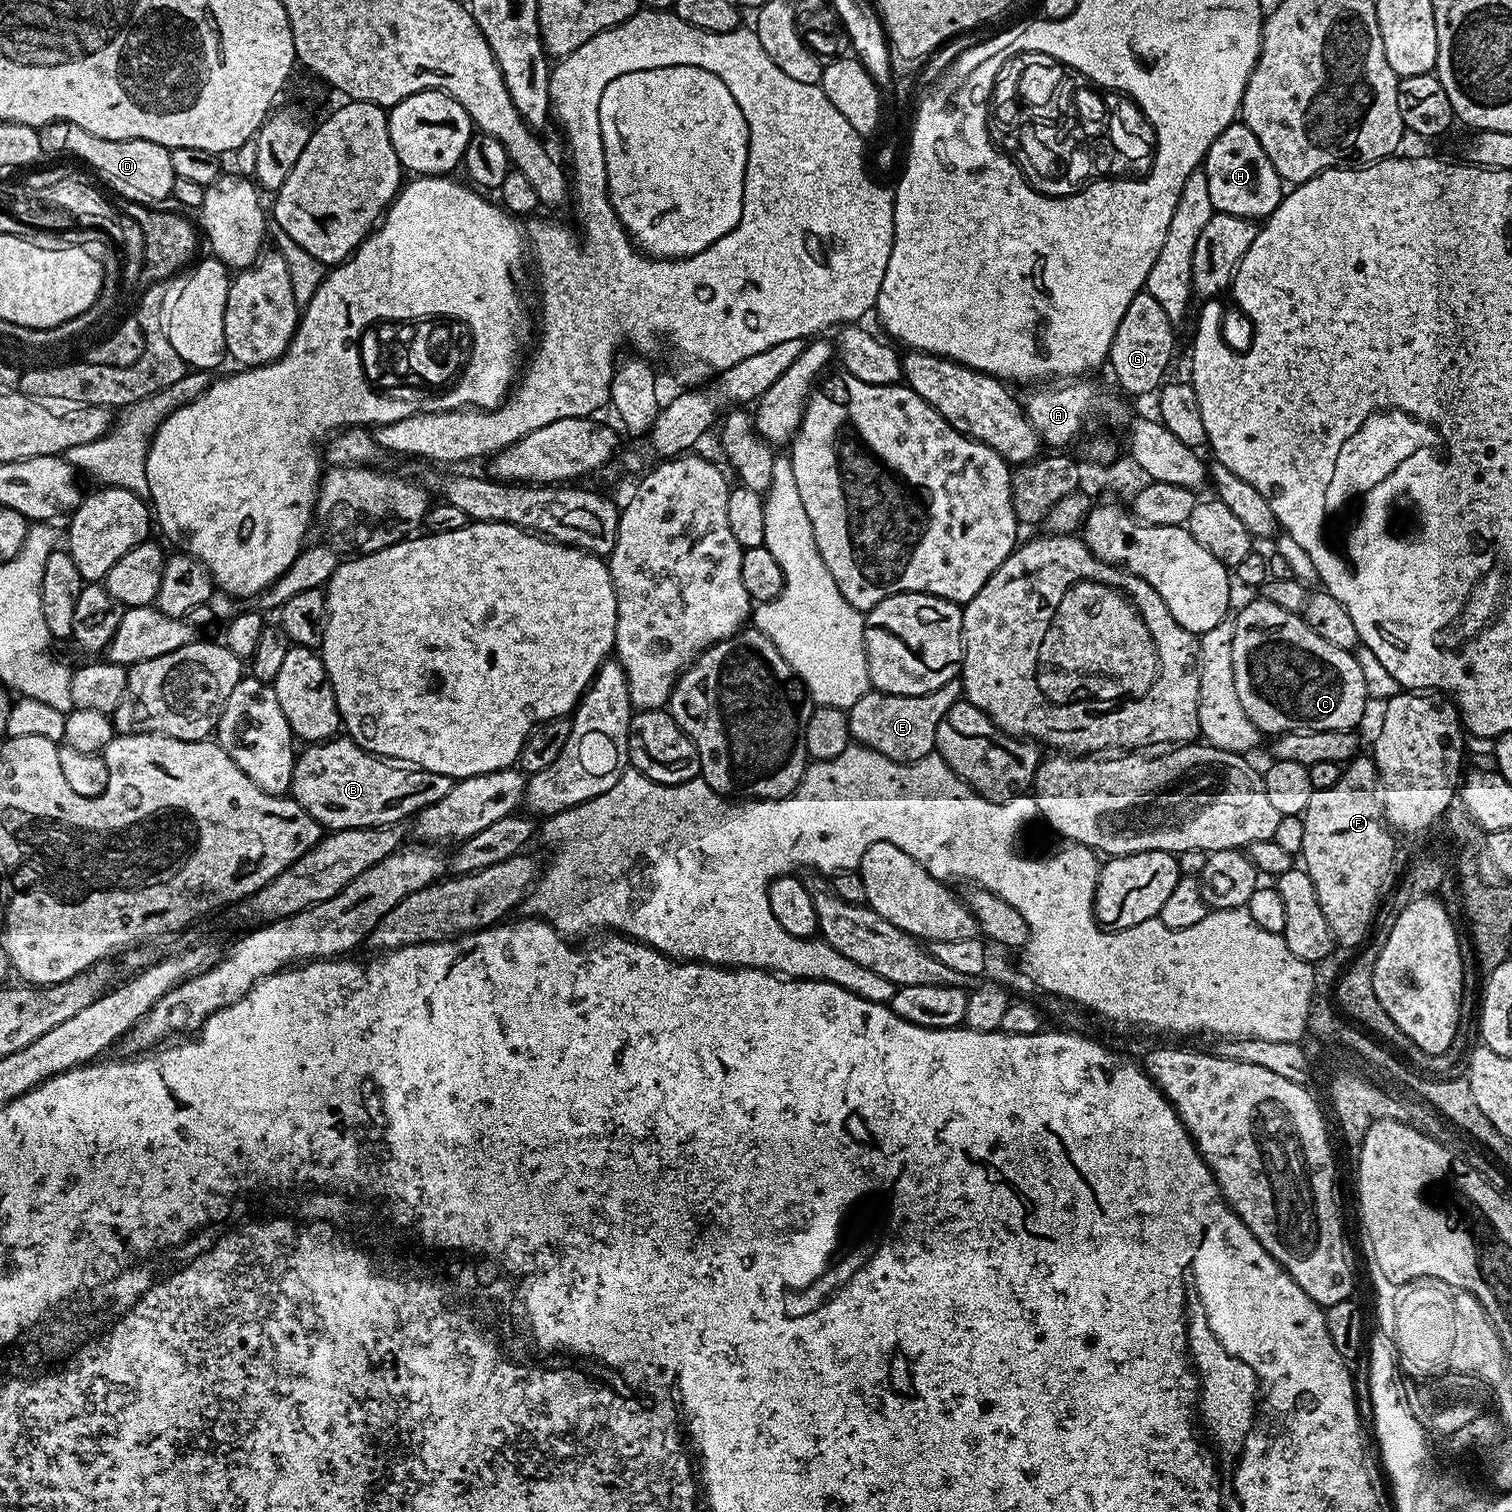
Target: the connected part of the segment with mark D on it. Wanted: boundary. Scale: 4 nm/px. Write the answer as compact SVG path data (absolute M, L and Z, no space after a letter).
M57 120L55 124L46 124L39 129L40 151L69 152L80 160L85 160L96 171L96 176L112 192L117 192L120 200L133 200L139 204L160 206L172 195L172 187L176 181L174 166L170 163L170 151L158 142L146 142L142 138L133 140L111 140L98 138L98 134L90 134L90 130L82 130L82 126L68 124L65 120Z

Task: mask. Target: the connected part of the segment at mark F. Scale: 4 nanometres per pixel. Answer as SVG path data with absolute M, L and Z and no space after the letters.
M1360 754L1355 758L1347 761L1346 767L1341 771L1340 777L1332 786L1315 789L1310 798L1310 802L1306 806L1306 810L1302 814L1305 829L1303 831L1302 846L1299 855L1304 858L1302 867L1305 872L1310 874L1310 882L1314 882L1314 890L1318 894L1318 906L1322 906L1322 914L1326 918L1326 922L1332 931L1333 941L1337 945L1340 944L1344 948L1359 949L1364 939L1368 936L1368 931L1371 930L1372 924L1374 928L1374 921L1378 916L1378 905L1381 903L1382 897L1393 887L1394 876L1392 880L1392 871L1396 868L1396 840L1393 829L1390 827L1387 820L1384 818L1384 806L1382 803L1382 796L1378 788L1378 773L1376 771L1376 761L1372 759L1371 755Z

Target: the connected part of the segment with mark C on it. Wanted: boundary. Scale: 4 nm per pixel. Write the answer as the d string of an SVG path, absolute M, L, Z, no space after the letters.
M1263 598L1250 601L1240 613L1235 613L1232 665L1238 702L1242 702L1242 710L1246 710L1250 722L1254 722L1264 734L1322 730L1347 732L1357 727L1355 724L1370 705L1366 678L1362 678L1362 666L1358 666L1355 655L1318 638L1318 634L1306 626L1303 615L1282 610L1282 606L1274 606L1274 602Z

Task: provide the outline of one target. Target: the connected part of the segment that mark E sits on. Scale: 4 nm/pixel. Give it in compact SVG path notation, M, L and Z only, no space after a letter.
M959 679L946 682L937 692L921 696L899 696L870 690L853 708L847 709L848 725L853 741L874 750L899 764L913 764L925 756L933 755L936 747L938 722L961 699L962 684Z

